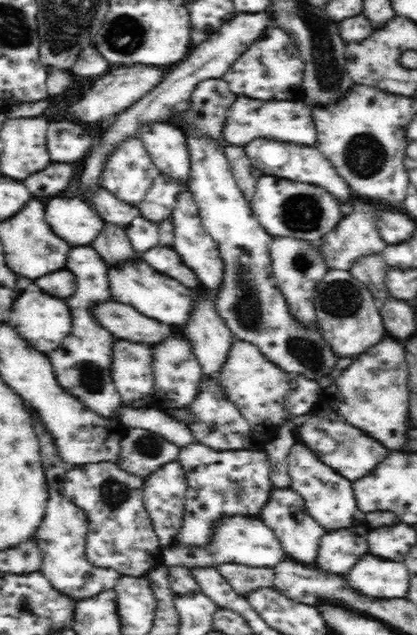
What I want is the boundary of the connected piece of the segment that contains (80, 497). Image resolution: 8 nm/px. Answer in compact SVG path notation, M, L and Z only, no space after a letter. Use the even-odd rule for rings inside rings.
M97 462L79 465L68 470L63 476L63 496L67 496L75 506L83 509L88 517L88 533L85 544L87 561L97 568L111 568L122 576L140 578L163 564L162 546L153 528L153 523L143 506L143 477L119 469L114 462Z

